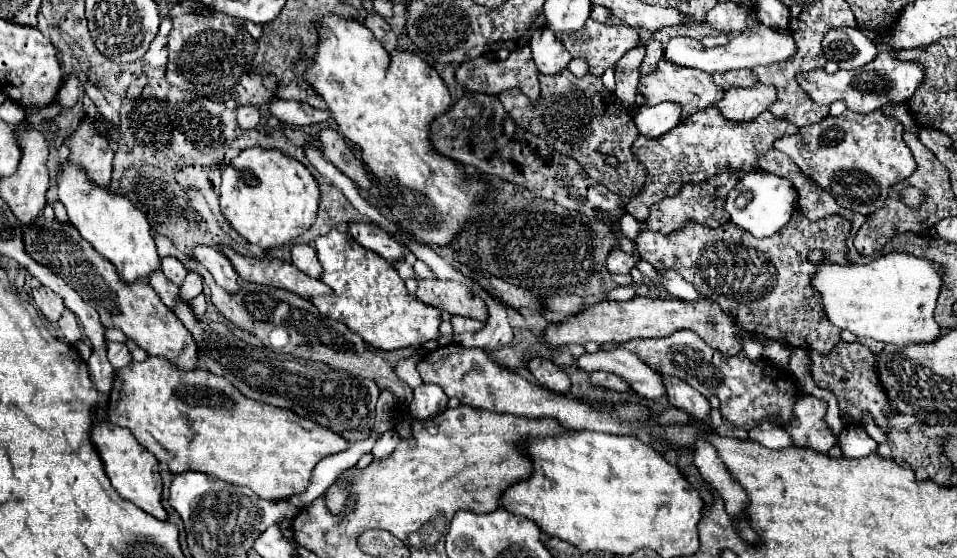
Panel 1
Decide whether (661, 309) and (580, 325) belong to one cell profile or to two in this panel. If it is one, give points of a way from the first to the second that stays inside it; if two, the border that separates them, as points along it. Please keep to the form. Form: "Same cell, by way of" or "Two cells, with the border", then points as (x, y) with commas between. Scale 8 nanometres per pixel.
Same cell, by way of (599, 331)

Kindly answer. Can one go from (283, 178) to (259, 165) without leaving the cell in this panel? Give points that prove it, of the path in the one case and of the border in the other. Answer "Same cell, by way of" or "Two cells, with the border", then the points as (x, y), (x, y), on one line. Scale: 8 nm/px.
Same cell, by way of (268, 180)

